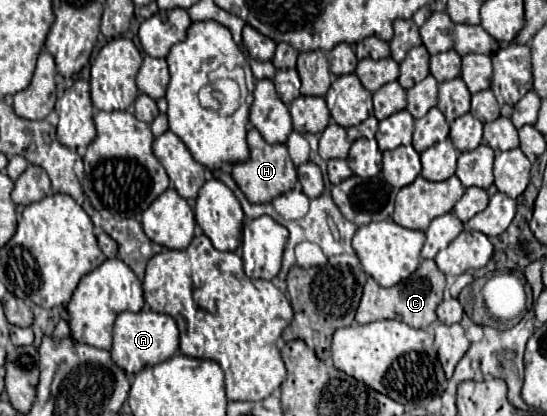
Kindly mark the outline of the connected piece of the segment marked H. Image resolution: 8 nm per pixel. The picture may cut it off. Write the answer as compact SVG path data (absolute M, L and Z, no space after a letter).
M250 128L248 130L248 148L250 148L250 158L244 162L232 164L232 178L250 202L254 202L254 204L270 202L270 200L274 200L274 196L280 196L282 192L288 192L290 188L294 188L296 166L290 160L288 148L284 144L268 144L256 128Z

